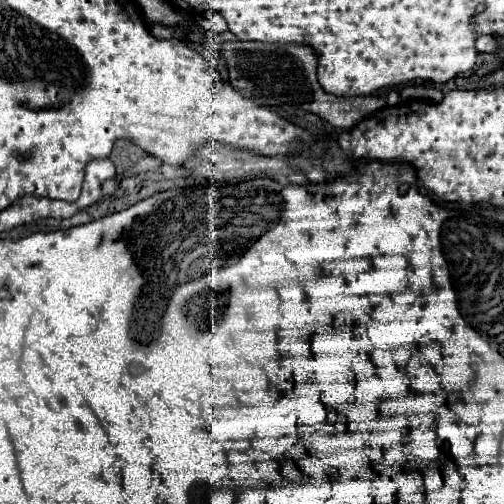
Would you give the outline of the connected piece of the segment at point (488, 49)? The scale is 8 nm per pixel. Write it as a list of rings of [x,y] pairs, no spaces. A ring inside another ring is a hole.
[[[479,35],[477,41],[475,41],[475,47],[481,53],[495,53],[497,51],[497,41],[495,41],[493,35]]]

